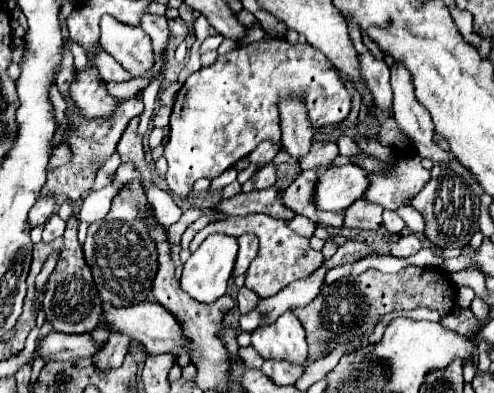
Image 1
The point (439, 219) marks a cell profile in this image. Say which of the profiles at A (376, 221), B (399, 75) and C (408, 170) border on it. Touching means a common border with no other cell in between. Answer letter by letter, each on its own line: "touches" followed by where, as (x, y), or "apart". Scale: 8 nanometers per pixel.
A: apart
B: touches (446, 161)
C: touches (423, 187)

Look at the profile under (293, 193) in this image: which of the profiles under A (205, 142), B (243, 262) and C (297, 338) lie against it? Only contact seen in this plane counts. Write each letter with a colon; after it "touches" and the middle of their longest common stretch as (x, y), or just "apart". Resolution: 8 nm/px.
A: apart
B: apart
C: apart

